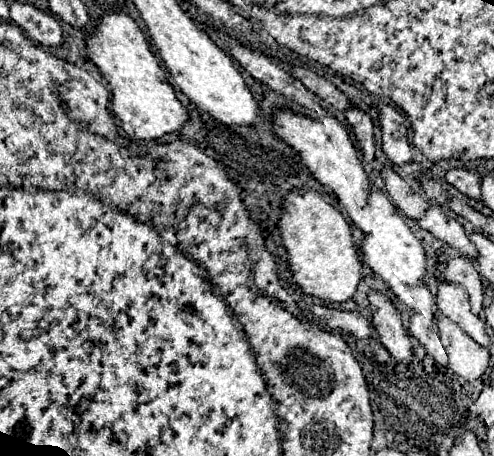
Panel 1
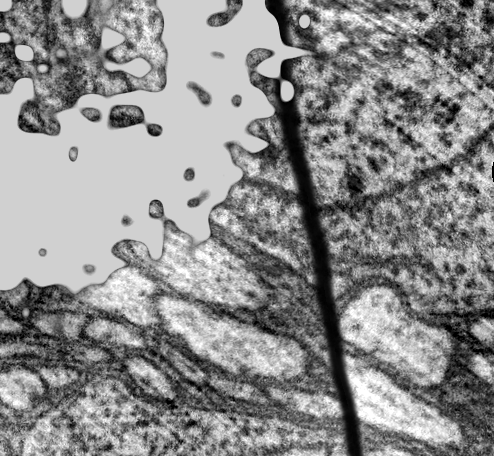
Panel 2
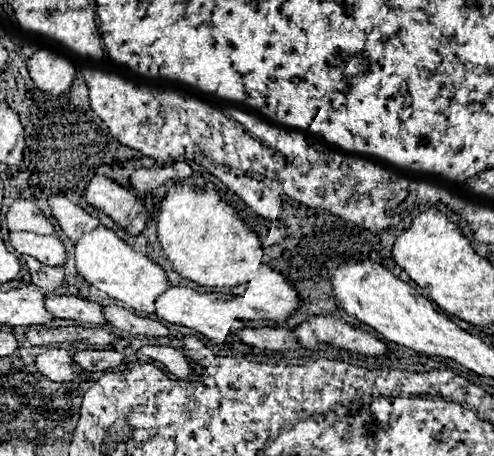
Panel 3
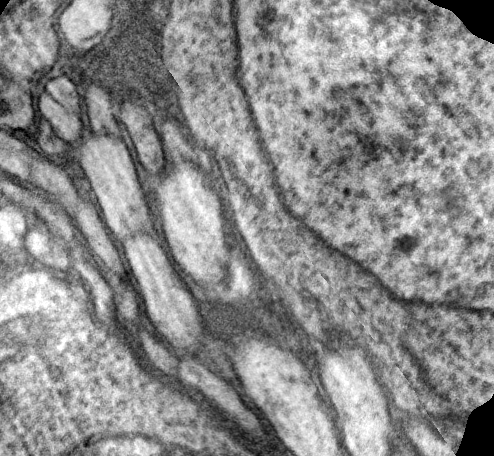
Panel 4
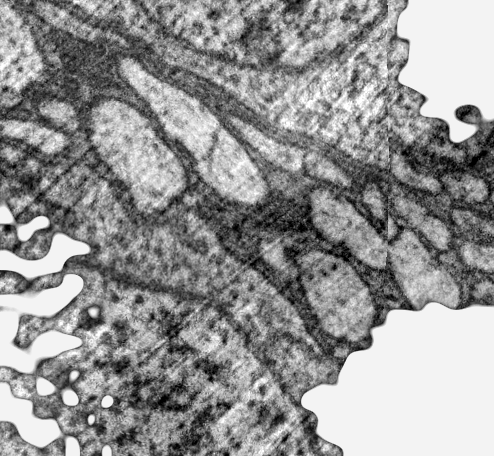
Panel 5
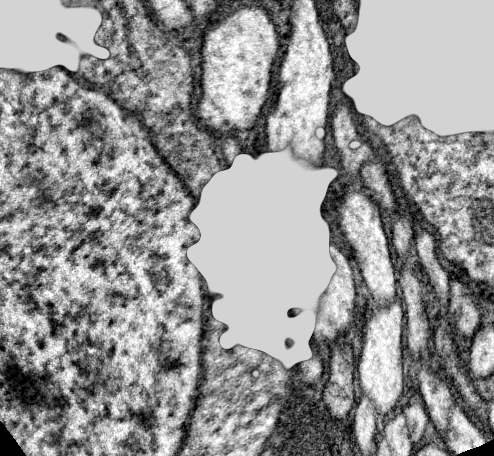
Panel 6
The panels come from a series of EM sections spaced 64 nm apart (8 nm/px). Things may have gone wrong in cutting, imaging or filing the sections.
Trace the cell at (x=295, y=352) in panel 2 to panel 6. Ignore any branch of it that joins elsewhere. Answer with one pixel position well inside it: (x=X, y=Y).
(x=362, y=225)

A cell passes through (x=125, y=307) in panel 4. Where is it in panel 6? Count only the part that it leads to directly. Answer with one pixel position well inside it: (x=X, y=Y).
(x=402, y=237)

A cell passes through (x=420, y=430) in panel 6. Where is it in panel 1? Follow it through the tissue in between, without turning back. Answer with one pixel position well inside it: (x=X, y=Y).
(x=460, y=270)

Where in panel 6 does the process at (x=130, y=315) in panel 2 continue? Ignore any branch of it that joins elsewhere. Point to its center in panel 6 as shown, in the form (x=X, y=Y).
(x=381, y=374)

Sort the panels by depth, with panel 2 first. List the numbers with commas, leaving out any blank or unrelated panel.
2, 1, 3, 4, 5, 6

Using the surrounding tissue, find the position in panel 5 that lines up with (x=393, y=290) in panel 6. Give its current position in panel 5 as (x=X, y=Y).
(x=398, y=227)

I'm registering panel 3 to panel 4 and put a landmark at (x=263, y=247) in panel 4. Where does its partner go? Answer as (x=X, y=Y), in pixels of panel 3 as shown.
(x=298, y=185)

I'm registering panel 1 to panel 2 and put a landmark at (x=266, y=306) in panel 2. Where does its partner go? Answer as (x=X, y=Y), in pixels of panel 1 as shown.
(x=285, y=178)

